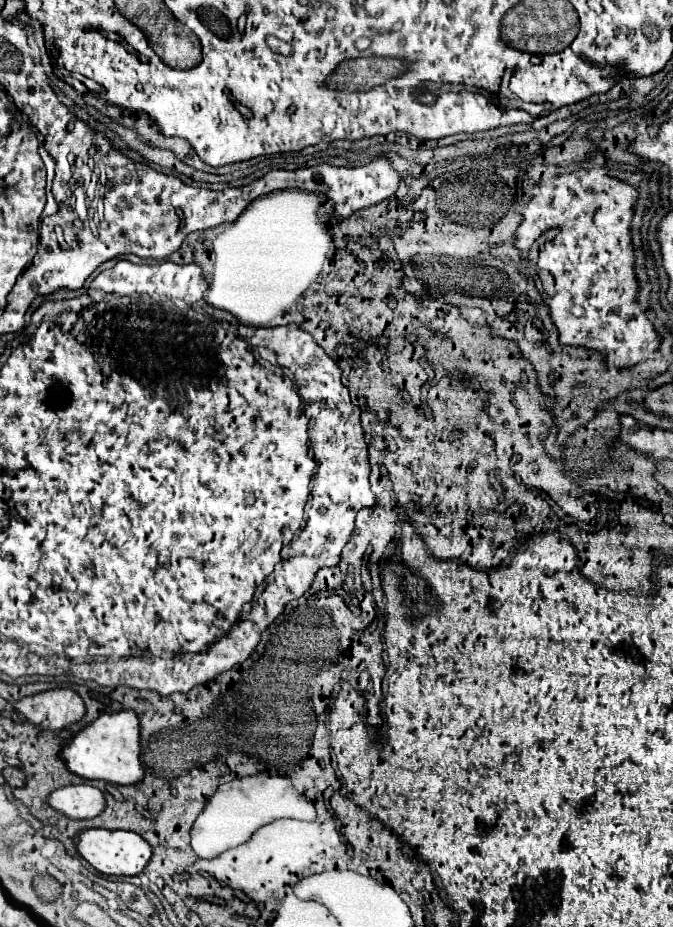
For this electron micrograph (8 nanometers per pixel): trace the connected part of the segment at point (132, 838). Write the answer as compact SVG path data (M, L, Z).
M84 829L76 837L76 851L100 873L114 877L130 877L140 875L150 861L152 849L150 845L132 831L108 831L108 829Z

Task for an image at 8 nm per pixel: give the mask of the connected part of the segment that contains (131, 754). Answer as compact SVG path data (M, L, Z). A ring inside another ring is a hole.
M122 709L116 713L100 715L60 751L60 759L68 771L84 779L102 779L114 785L138 783L144 777L144 769L140 763L140 727L136 713Z

